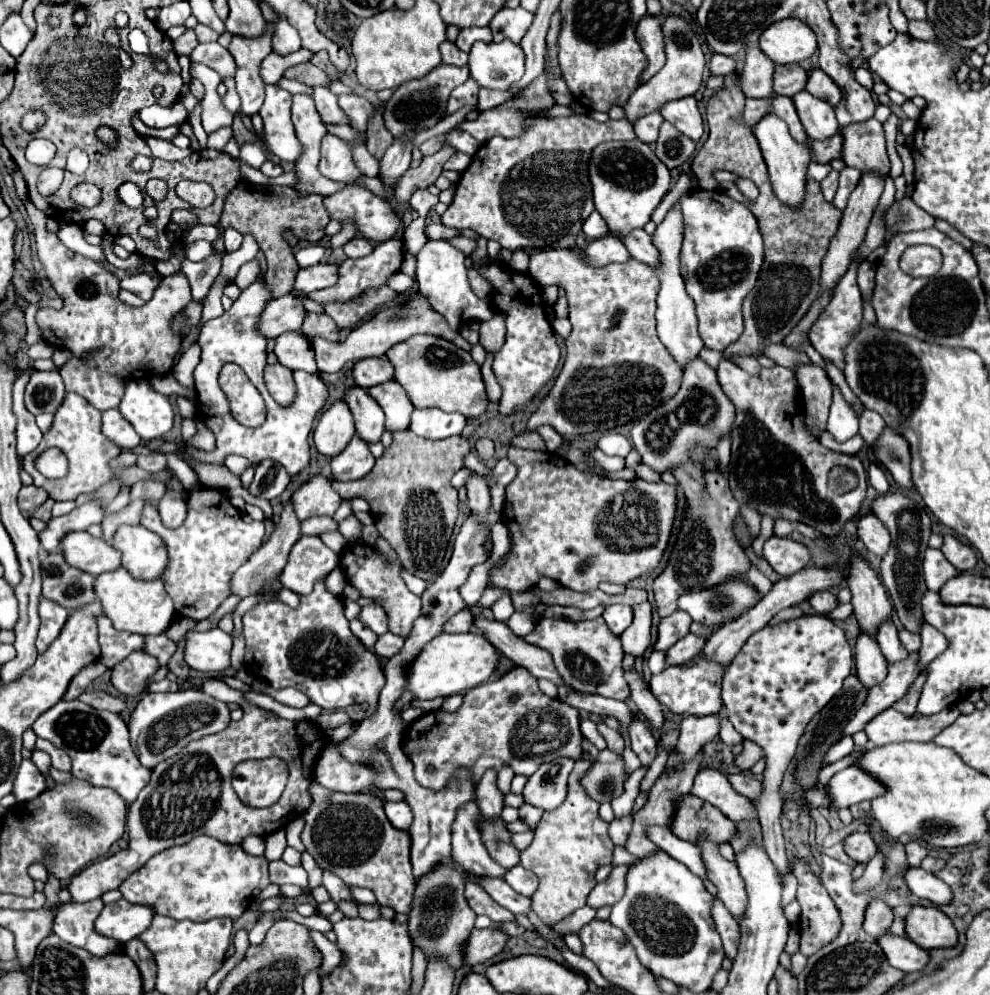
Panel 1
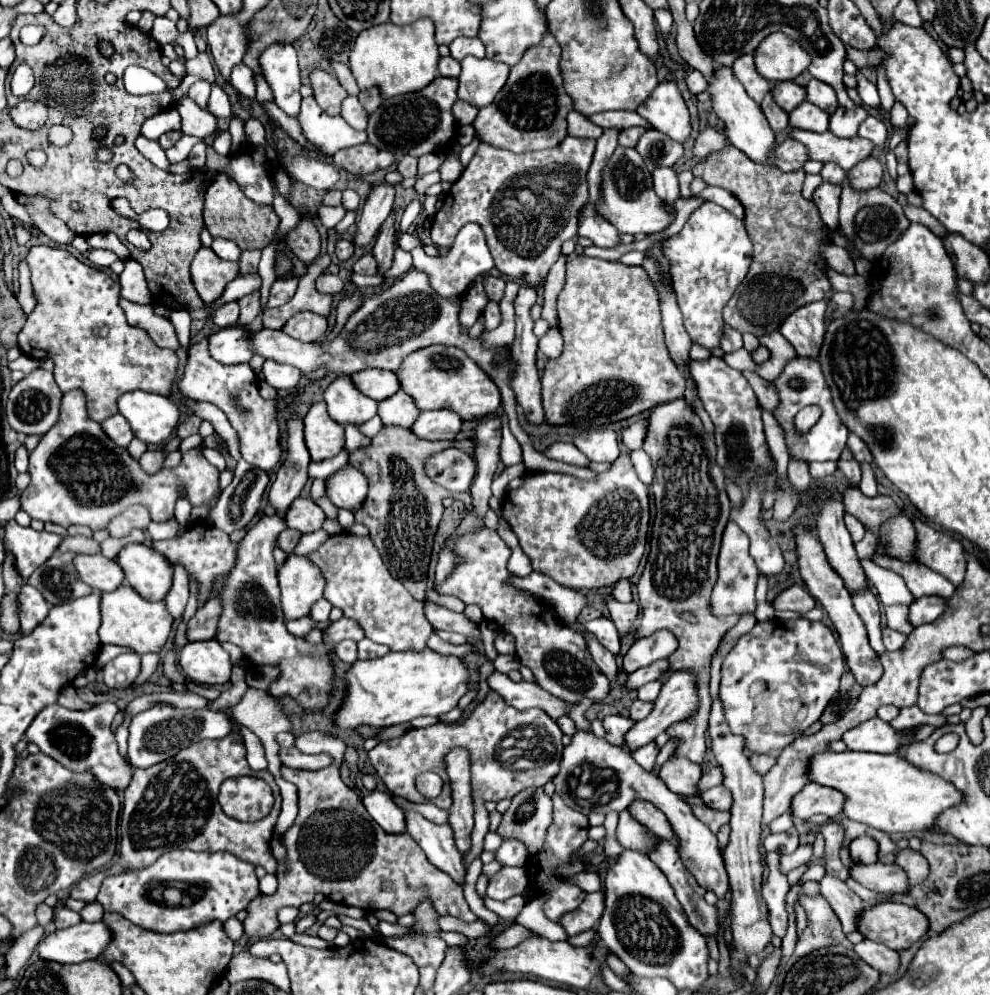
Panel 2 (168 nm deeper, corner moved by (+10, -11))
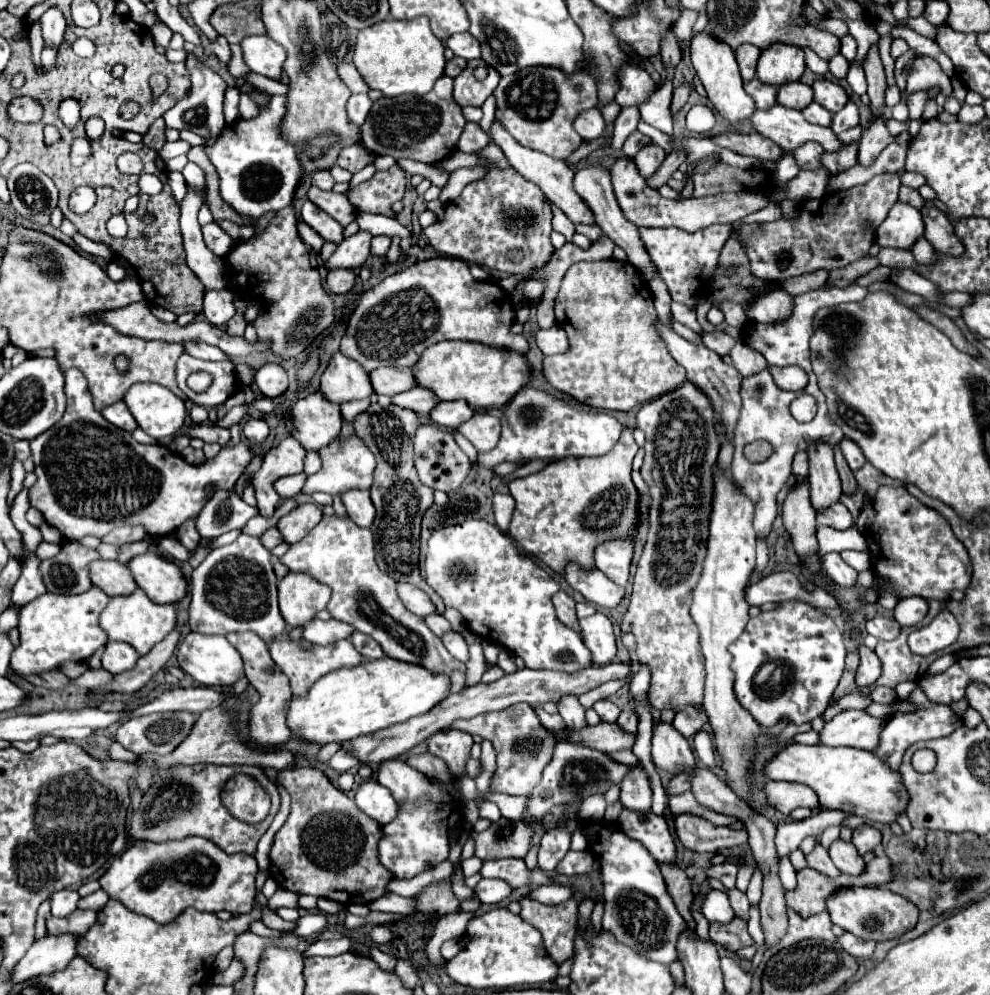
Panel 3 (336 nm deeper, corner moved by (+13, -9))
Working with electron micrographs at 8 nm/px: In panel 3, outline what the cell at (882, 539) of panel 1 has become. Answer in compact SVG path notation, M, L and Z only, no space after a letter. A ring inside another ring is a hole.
M842 503L832 505L830 509L822 509L822 513L816 511L816 521L818 525L828 525L834 529L848 529L854 523L850 511Z

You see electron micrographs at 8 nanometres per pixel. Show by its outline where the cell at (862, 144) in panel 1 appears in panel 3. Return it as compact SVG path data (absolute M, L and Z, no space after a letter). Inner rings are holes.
M778 103L766 111L756 109L756 113L750 117L750 123L762 137L780 145L786 153L792 153L806 141L818 141L826 151L838 151L842 147L830 127L812 125L802 117L800 111L786 109Z

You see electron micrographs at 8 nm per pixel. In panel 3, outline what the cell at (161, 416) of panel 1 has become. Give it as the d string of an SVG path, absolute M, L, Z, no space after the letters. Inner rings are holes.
M158 383L132 385L124 401L138 425L154 439L174 435L184 425L184 401Z

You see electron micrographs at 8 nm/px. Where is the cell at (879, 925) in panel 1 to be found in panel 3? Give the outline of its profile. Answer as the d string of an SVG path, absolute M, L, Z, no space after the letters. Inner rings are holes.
M816 841L814 849L806 855L806 863L808 863L808 867L812 867L812 869L828 875L828 877L838 877L838 875L840 875L838 869L836 869L836 865L830 861L828 849L822 847L820 841Z

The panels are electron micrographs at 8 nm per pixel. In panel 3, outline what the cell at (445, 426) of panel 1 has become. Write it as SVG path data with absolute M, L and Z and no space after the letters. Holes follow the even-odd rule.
M440 401L432 411L432 423L448 429L456 429L460 423L468 421L476 413L466 401Z

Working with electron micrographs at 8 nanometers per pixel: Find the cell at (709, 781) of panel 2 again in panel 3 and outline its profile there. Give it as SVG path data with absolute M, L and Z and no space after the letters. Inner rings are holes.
M680 773L678 777L672 777L670 783L666 785L668 795L680 795L680 793L684 793L688 789L690 789L690 775L684 775L684 773Z

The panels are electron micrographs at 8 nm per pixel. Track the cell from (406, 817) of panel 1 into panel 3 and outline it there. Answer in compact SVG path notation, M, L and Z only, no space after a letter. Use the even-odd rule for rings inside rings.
M374 777L364 779L358 785L358 789L354 793L354 803L380 825L390 823L398 811L398 803L394 801L394 797L390 797L390 791L382 785L378 785L378 781Z

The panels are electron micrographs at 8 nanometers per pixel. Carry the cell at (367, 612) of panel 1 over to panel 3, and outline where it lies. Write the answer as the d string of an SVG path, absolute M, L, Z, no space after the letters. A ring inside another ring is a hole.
M312 619L304 631L302 631L302 637L308 639L308 641L316 641L320 645L328 645L332 641L340 641L340 639L348 639L350 635L354 633L354 627L342 623L342 621L336 621L336 619L330 619L330 621L322 621L322 619Z

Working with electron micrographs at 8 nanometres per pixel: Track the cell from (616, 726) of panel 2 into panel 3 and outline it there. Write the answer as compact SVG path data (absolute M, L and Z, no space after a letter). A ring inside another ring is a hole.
M602 699L594 705L594 711L600 715L602 721L608 721L608 723L614 723L620 715L620 709L610 701L610 699Z

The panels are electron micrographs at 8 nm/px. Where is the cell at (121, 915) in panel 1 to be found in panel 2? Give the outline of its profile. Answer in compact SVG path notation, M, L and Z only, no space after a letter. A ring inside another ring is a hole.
M103 921L85 923L67 927L65 931L53 931L43 937L37 947L37 953L45 961L57 963L81 963L87 959L101 957L101 951L113 939L113 931Z

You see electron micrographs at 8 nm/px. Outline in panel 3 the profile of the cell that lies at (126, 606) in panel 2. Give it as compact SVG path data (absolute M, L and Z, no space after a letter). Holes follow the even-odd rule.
M138 587L132 595L112 597L110 605L100 615L100 627L106 629L110 641L130 643L140 655L146 655L156 643L160 643L176 625L176 611L172 605L156 605Z

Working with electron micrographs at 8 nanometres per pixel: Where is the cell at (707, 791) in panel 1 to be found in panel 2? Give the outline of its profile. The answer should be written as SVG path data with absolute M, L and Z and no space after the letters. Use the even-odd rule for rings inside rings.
M673 757L669 759L661 771L659 777L667 783L667 787L685 797L701 797L701 791L697 791L697 781L701 779L701 767L683 759L683 757Z

